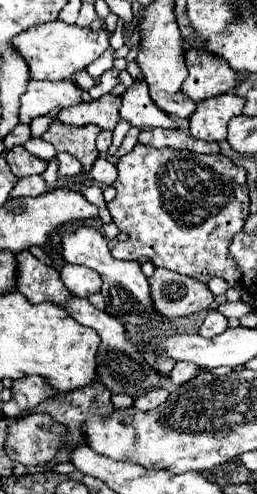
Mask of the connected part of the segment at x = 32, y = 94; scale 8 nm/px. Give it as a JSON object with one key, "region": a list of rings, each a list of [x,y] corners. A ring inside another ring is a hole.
{"region":[[[31,80],[27,86],[27,92],[21,96],[21,110],[19,110],[19,122],[31,124],[33,118],[49,114],[55,108],[67,108],[73,104],[81,104],[81,88],[71,80],[59,80],[59,82],[37,82]]]}

